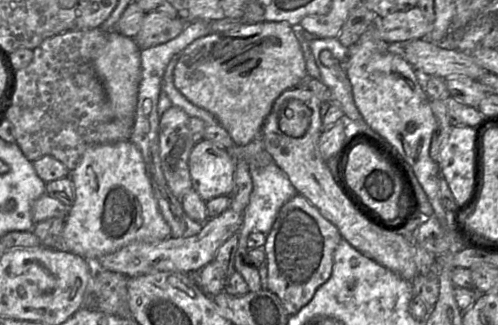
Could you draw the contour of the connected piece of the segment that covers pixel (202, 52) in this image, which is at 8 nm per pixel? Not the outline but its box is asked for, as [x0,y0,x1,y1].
[173,22,307,145]

